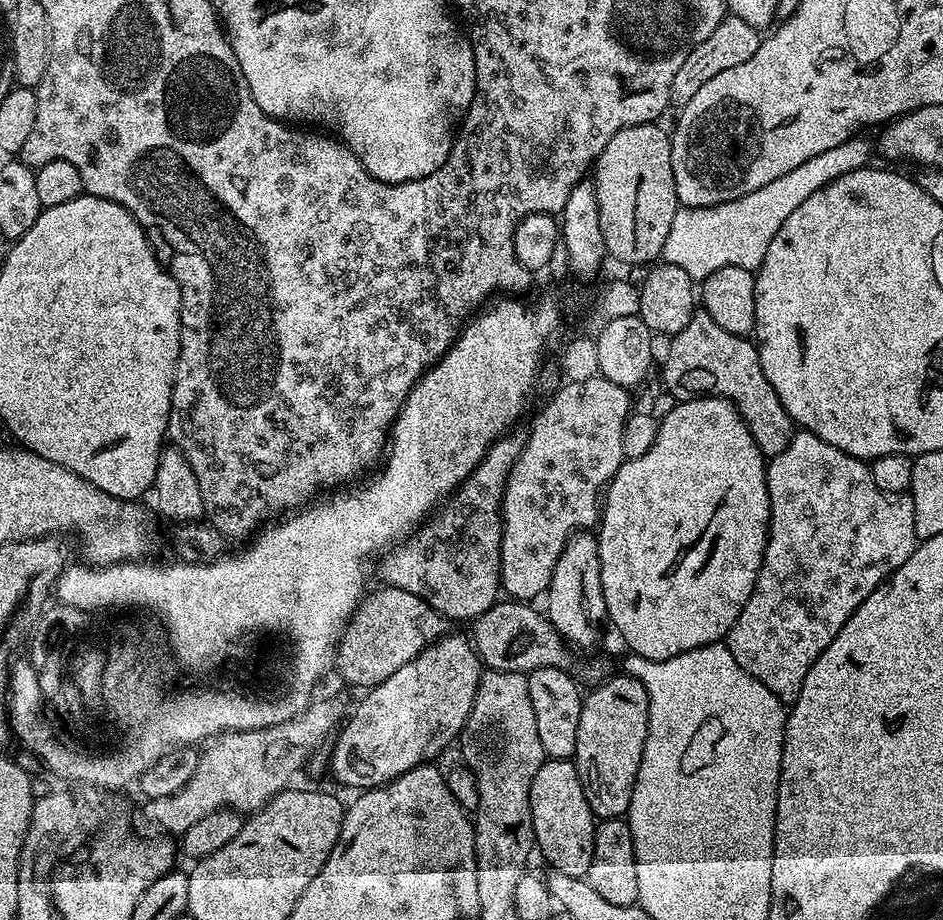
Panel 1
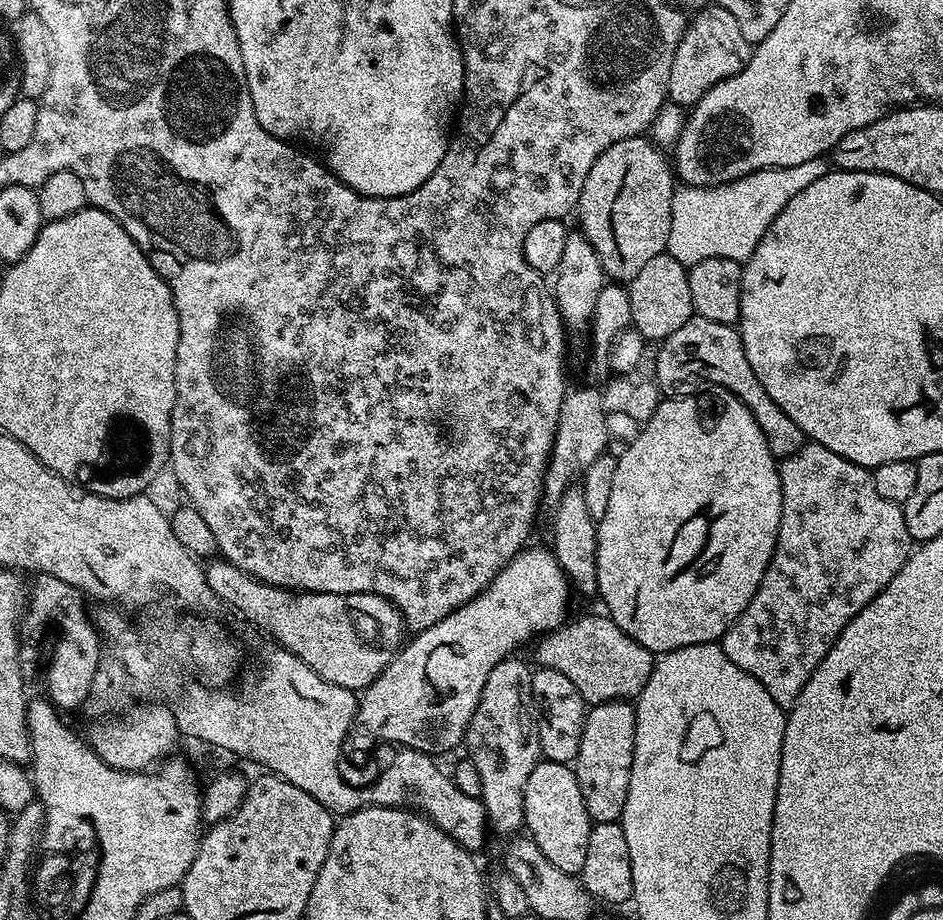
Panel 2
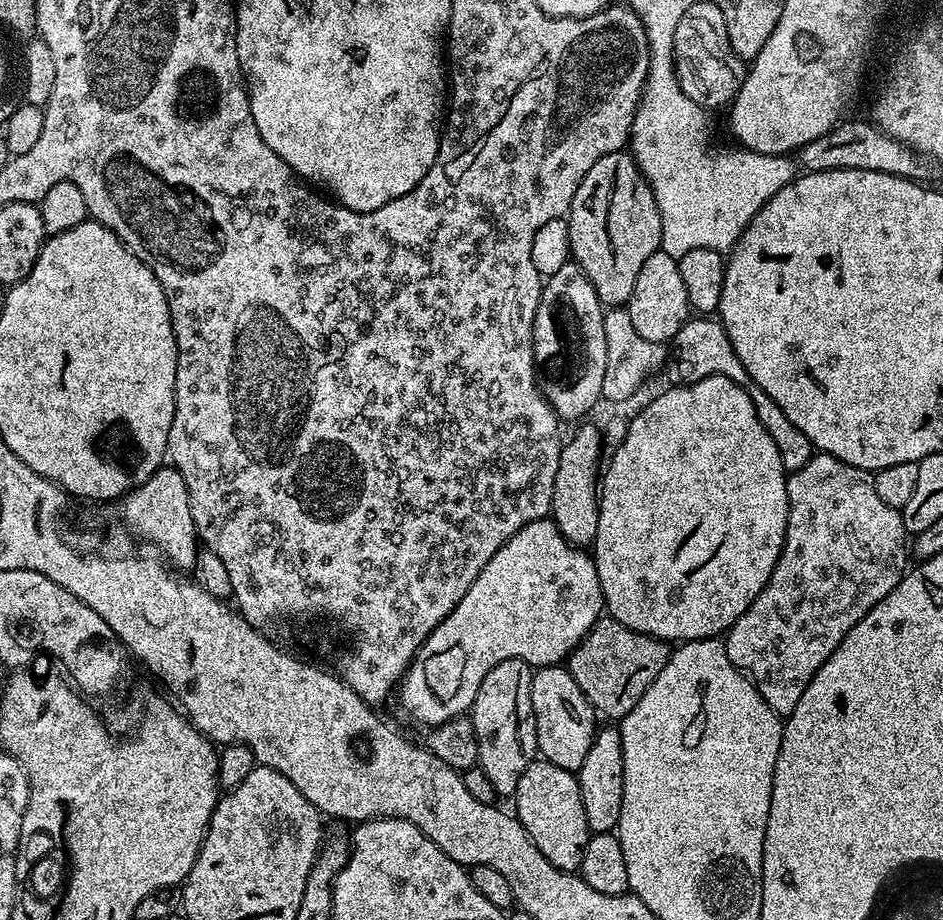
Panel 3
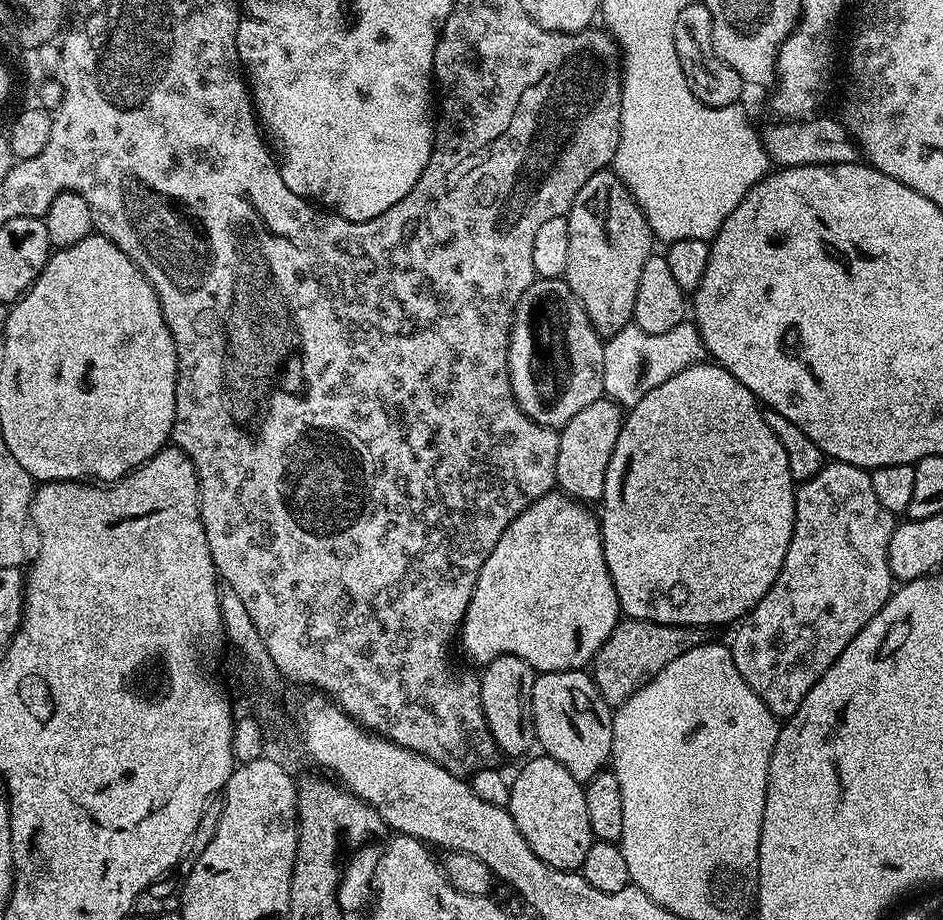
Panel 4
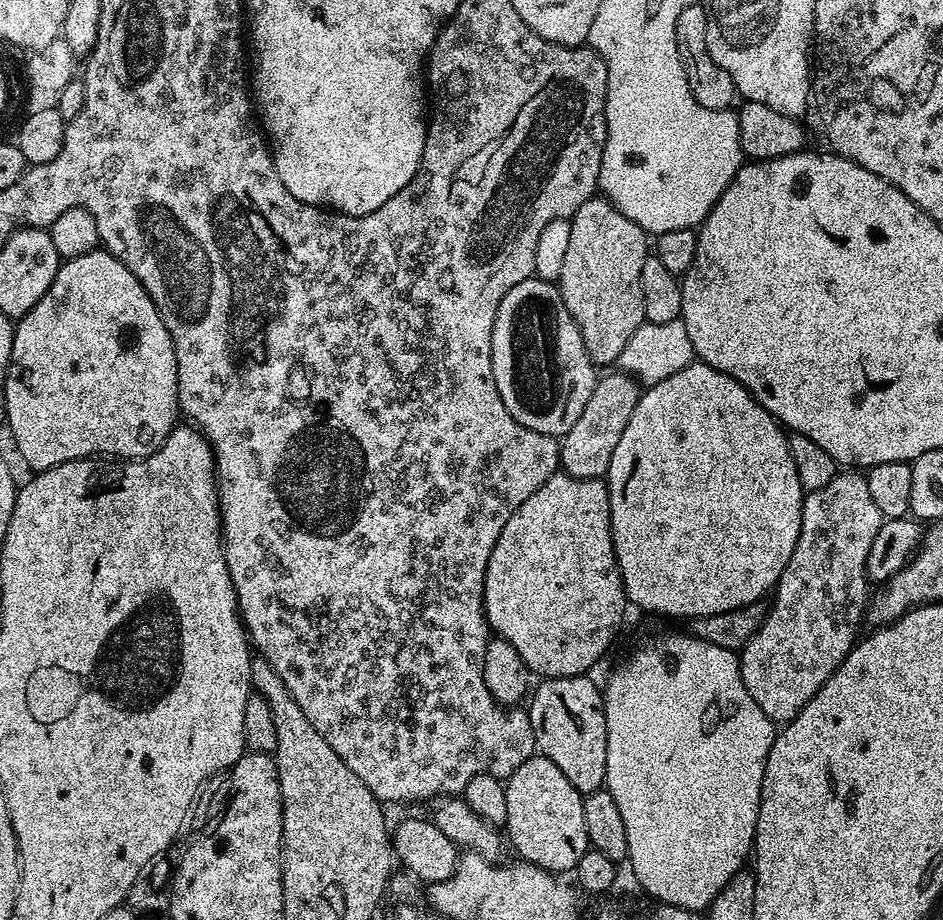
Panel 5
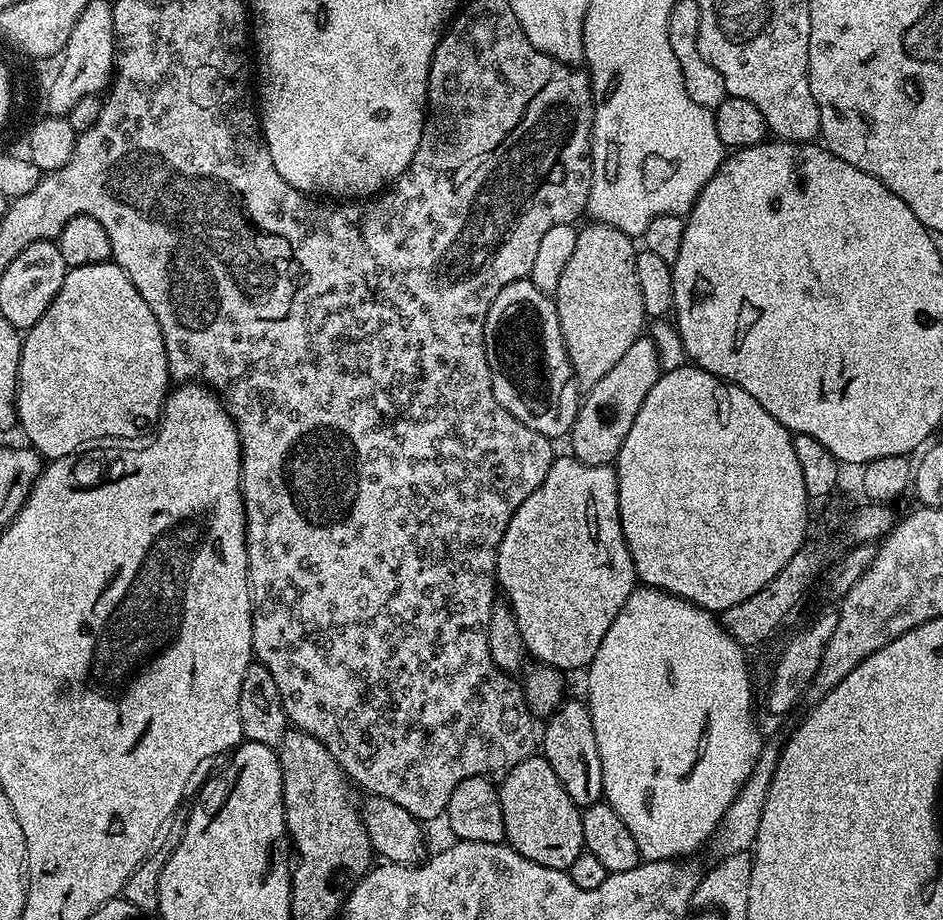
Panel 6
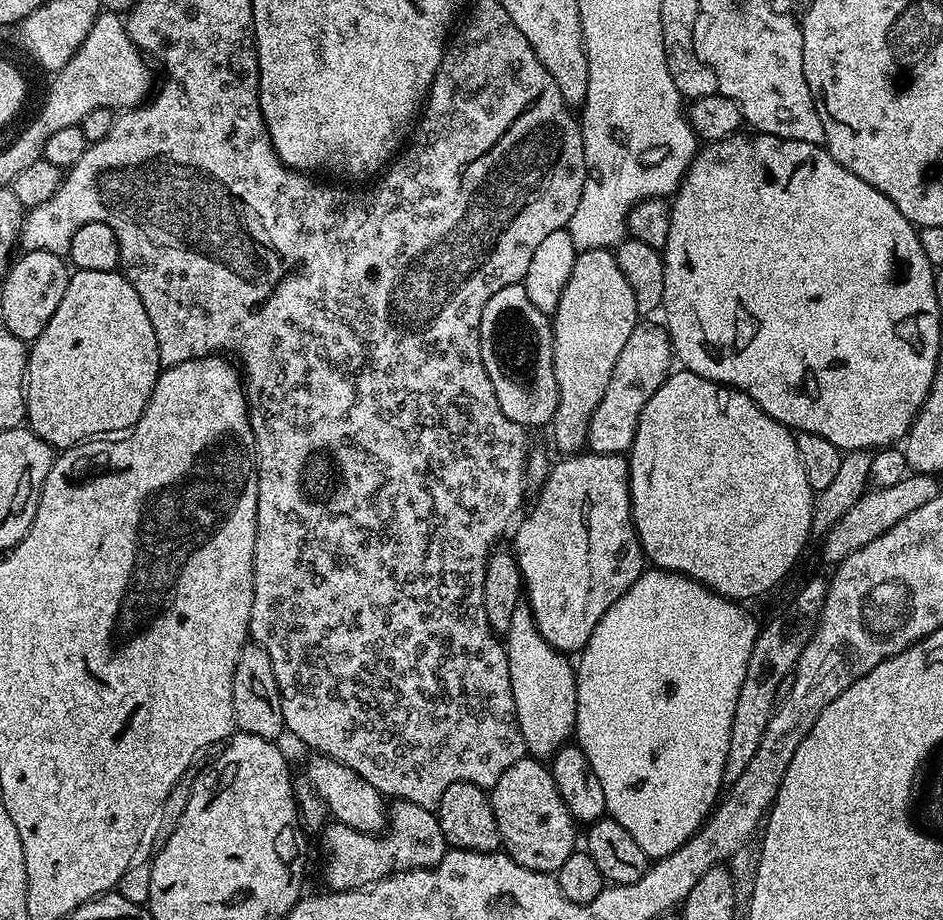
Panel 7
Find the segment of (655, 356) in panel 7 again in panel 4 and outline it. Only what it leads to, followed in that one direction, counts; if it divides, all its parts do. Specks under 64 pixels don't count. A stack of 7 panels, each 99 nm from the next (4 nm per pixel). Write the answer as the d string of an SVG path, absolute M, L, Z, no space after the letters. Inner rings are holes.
M609 398L594 401L586 410L578 410L566 426L559 429L558 462L554 466L554 480L559 491L581 502L603 501L606 470L612 466L614 446L624 425L625 413Z

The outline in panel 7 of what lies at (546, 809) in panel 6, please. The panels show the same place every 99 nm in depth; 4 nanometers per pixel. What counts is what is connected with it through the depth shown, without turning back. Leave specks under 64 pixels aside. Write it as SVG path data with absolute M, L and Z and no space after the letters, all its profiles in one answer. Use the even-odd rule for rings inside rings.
M536 758L513 760L491 785L490 797L503 851L518 866L526 866L526 870L559 872L562 862L577 847L576 832L572 829L573 818L558 794L558 786L554 786L549 765Z

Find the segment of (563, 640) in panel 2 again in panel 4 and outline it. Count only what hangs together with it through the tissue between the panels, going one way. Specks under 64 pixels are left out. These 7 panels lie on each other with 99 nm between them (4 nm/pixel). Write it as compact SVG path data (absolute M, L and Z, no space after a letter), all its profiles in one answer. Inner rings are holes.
M621 619L616 628L602 642L598 654L590 665L590 675L598 686L602 698L610 706L619 706L627 702L632 695L646 682L650 682L674 658L686 654L686 650L694 650L709 643L708 628L691 628L677 624L659 624L649 620Z

